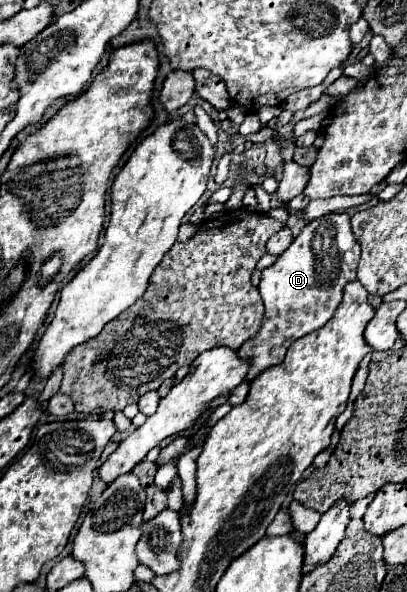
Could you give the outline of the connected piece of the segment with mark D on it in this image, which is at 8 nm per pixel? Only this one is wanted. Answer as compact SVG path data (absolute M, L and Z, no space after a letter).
M326 214L308 222L290 248L262 272L258 292L264 300L264 318L256 336L238 348L238 356L250 362L246 382L264 370L282 364L290 344L304 334L322 328L342 300L342 290L356 278L360 244L352 234L348 214Z

